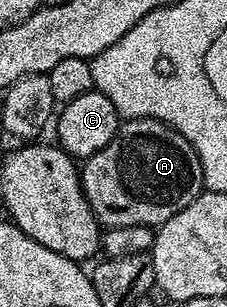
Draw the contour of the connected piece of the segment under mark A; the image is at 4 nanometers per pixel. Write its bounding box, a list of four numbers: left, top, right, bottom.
[80,118,205,227]

